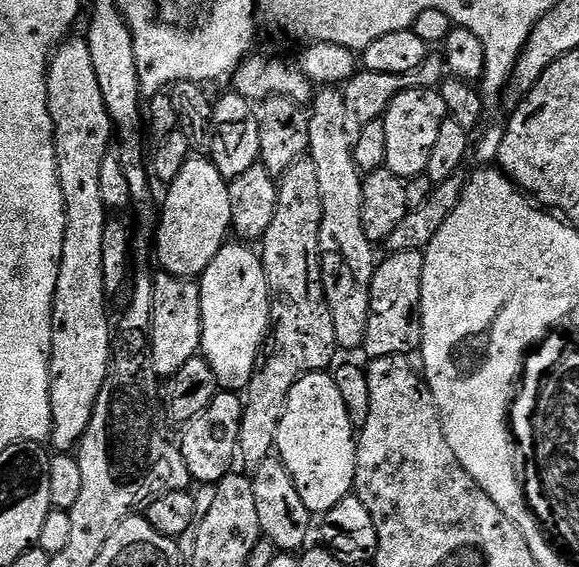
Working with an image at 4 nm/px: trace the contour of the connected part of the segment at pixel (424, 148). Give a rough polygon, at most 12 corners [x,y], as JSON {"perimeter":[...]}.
{"perimeter":[[405,88],[388,106],[385,167],[423,175],[440,126],[444,98]]}

